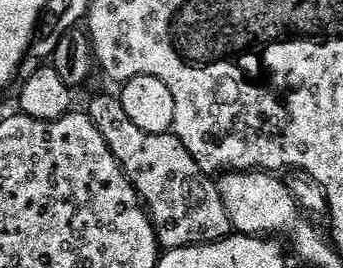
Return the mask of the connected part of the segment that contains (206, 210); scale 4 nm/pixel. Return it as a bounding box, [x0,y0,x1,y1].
[88,93,231,250]

